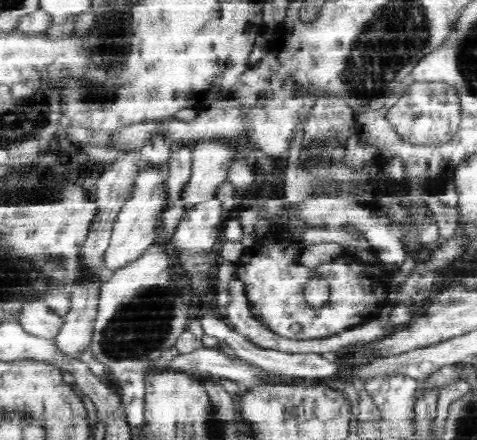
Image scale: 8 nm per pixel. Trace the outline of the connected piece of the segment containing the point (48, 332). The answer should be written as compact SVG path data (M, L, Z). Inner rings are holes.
M41 298L24 300L17 318L26 332L51 339L57 336L63 326L63 318L59 317L56 312L49 310Z

